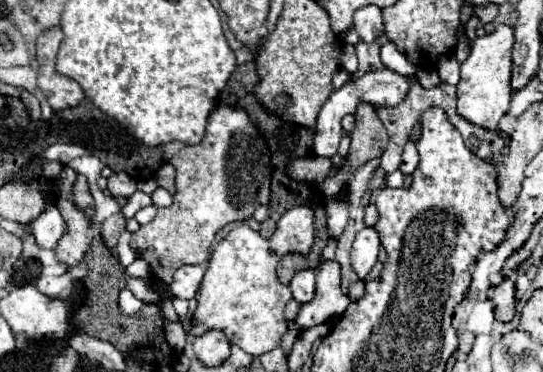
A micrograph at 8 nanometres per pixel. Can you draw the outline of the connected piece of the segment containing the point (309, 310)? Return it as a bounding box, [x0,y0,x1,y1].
[293,261,349,331]

